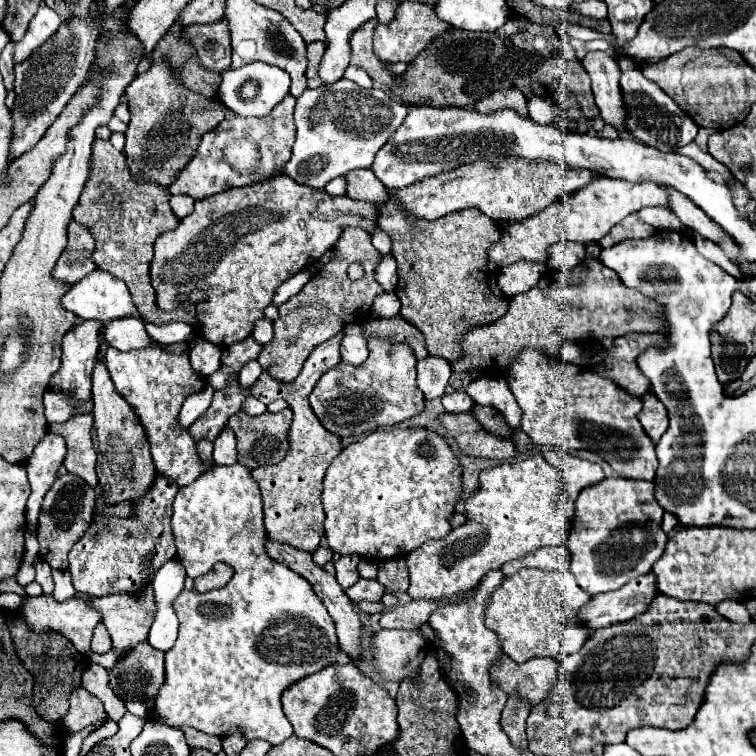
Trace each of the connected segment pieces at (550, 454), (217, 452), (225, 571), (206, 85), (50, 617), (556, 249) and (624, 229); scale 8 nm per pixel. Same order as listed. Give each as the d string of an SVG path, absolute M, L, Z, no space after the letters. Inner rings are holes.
M548 450L542 456L546 458L548 464L552 464L554 468L560 470L564 486L566 486L566 496L570 500L576 500L580 490L584 490L586 486L592 486L592 484L604 480L602 466L598 466L594 462L568 456L566 452L560 452L560 450Z
M222 430L214 440L214 462L216 464L236 462L236 438L232 436L232 430Z
M218 562L208 574L196 578L194 586L196 586L198 592L208 592L208 590L214 590L214 588L222 588L222 586L228 584L232 574L234 574L232 566L228 566L224 562Z
M192 56L184 68L182 68L182 82L186 88L210 98L210 100L216 100L216 94L218 94L218 86L222 82L222 76L218 72L212 72L212 70L204 70L204 66L200 66L200 60L196 56ZM210 82L216 82L216 90L212 90L212 84Z
M26 596L24 602L20 604L20 608L16 608L16 612L22 616L22 620L28 624L28 628L32 628L32 632L58 632L62 636L66 636L74 648L82 654L90 654L90 640L92 640L92 632L96 628L98 622L102 622L100 618L100 612L96 608L92 608L88 602L84 602L82 598L74 596L74 598L68 598L64 602L58 602L54 600L52 596L38 596L38 598L30 598Z
M560 242L548 250L548 266L558 270L572 270L586 256L586 246L576 242Z
M630 214L628 218L624 218L624 222L618 222L610 232L608 236L604 236L598 244L600 248L608 248L608 246L614 246L616 242L622 242L626 238L648 238L650 234L654 232L654 228L650 224L644 224L638 214Z

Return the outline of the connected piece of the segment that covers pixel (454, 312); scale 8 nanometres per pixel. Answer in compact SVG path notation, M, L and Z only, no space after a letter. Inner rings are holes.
M390 200L378 212L378 226L392 238L392 256L398 264L398 286L396 294L402 302L400 316L414 324L426 338L426 348L432 356L456 362L462 358L462 338L468 330L476 326L490 324L502 318L508 310L508 298L498 288L500 268L488 260L490 246L500 240L500 226L492 222L480 210L458 210L456 214L446 214L438 220L424 220L400 210L400 202Z

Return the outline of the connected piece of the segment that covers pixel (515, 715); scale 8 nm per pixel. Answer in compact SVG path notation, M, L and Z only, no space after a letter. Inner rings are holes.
M510 694L502 710L502 720L500 720L502 730L506 732L506 736L516 748L528 748L526 718L530 714L530 708L532 704L526 698L520 698L518 694Z

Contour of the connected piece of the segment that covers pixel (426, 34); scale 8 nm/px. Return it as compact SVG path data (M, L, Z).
M402 2L396 10L396 18L390 24L378 24L374 30L374 54L382 62L412 62L424 46L432 44L432 40L444 30L452 30L444 20L440 20L434 12L434 6L418 4L418 2Z

